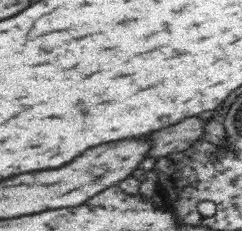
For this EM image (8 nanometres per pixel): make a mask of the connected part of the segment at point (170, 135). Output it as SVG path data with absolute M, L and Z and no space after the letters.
M185 118L183 122L157 130L151 134L153 148L147 157L164 157L171 153L187 150L191 144L202 140L205 134L205 120L201 118Z

